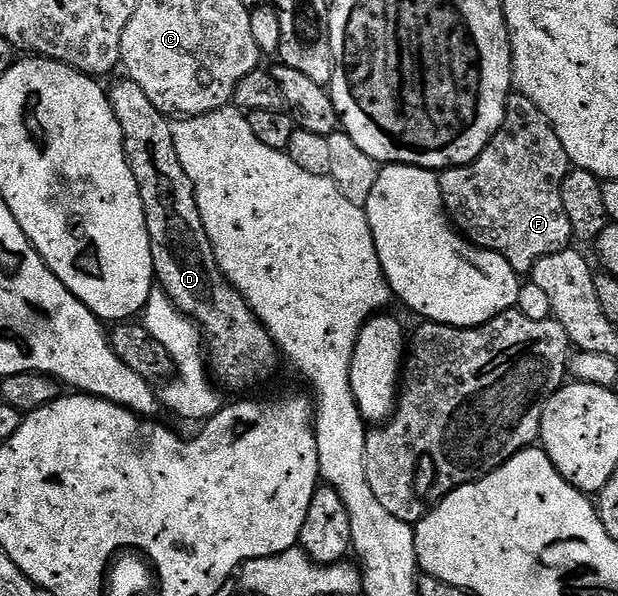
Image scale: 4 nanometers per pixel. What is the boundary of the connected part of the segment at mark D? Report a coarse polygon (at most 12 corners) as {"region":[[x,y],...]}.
{"region":[[109,84],[157,286],[246,391],[280,352],[214,261],[171,120]]}

